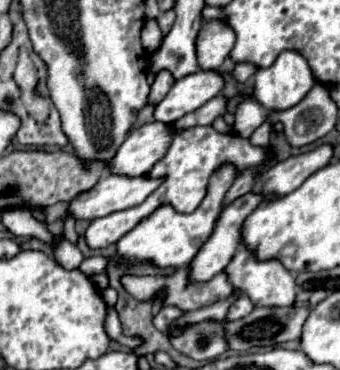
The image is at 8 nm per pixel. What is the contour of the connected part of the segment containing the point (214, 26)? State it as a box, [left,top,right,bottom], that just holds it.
[198,20,234,70]

